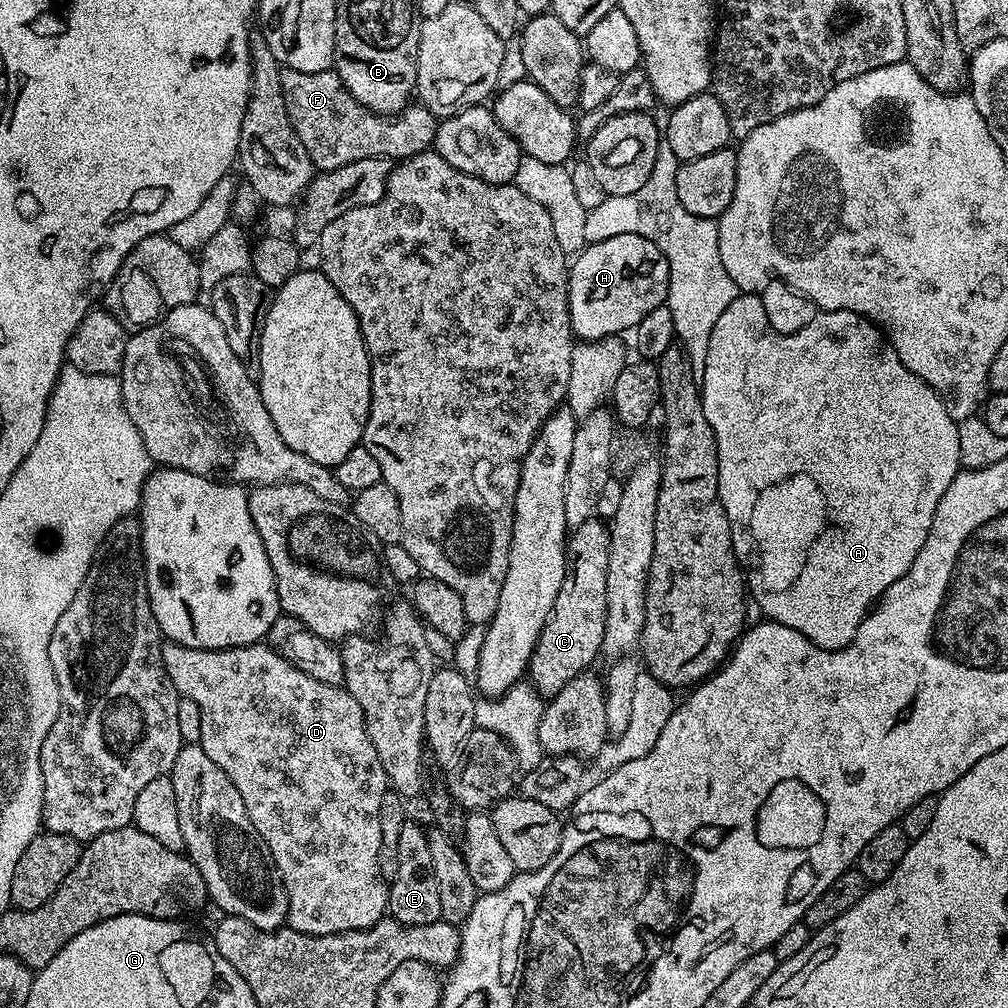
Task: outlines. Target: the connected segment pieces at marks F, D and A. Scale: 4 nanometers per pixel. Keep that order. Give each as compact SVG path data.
M284 68L280 77L282 98L286 98L290 122L298 142L306 146L313 169L329 172L350 162L358 162L358 158L375 156L387 156L389 160L399 162L433 147L438 118L419 102L409 103L403 112L395 116L381 116L359 104L349 94L335 70L303 72Z
M261 642L242 646L241 648L223 648L222 650L198 650L190 646L161 643L162 666L166 666L166 674L170 682L174 682L181 696L191 698L202 713L202 738L199 746L206 750L210 762L234 782L234 790L242 794L242 802L246 806L246 814L250 814L250 822L254 830L266 842L276 864L278 874L284 883L288 895L287 927L302 934L325 936L326 934L342 934L350 930L362 930L374 926L374 922L385 919L388 911L389 881L382 878L382 870L378 870L378 850L383 846L382 822L378 822L378 814L382 810L382 798L389 792L390 785L386 770L382 770L382 762L378 758L378 750L374 750L374 742L370 742L370 734L366 730L366 722L362 714L362 706L348 692L347 688L326 682L318 682L318 678L310 678L310 674L302 674L286 658L278 655L267 643Z
M737 294L734 302L730 302L730 306L726 306L726 311L718 317L718 323L715 324L714 331L710 333L710 346L706 350L706 366L704 367L699 385L702 406L706 410L706 422L710 422L710 430L714 430L716 449L718 450L718 494L720 495L722 506L726 510L726 518L730 522L734 554L741 569L746 573L746 588L754 601L755 607L757 604L764 611L763 615L767 619L778 622L782 626L790 626L790 630L798 630L798 634L810 638L810 642L814 642L820 648L833 652L839 648L846 647L858 634L858 626L863 622L876 601L879 600L880 595L890 586L894 586L894 582L898 582L898 578L902 578L902 574L906 574L906 570L910 570L910 566L914 566L914 558L918 558L918 550L922 550L922 545L926 542L926 534L930 534L930 526L934 522L934 514L938 510L938 502L942 502L942 494L946 494L946 486L950 486L950 482L954 482L954 478L962 471L958 421L950 418L950 414L944 405L944 397L931 388L925 380L915 376L904 365L902 358L898 358L898 354L887 336L876 325L868 321L866 317L854 314L850 310L817 311L813 320L804 329L798 330L797 333L783 336L783 334L776 333L771 328L761 297L756 294Z

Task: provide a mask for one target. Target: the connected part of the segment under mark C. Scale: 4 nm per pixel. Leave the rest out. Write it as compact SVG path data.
M593 518L571 529L562 590L558 590L558 598L554 598L554 606L546 618L546 626L542 626L532 660L528 663L530 683L541 697L557 696L566 682L589 671L596 655L601 655L606 630L606 566L610 566L609 525Z

